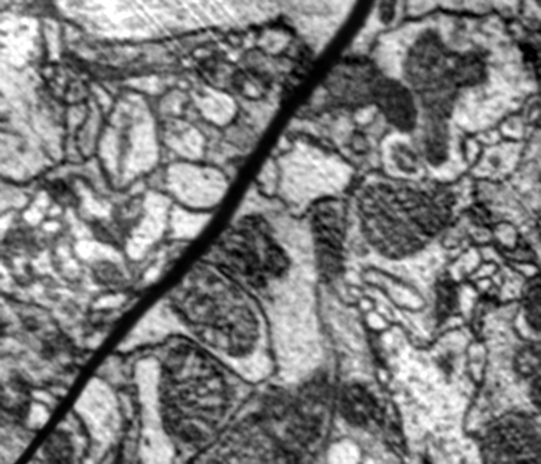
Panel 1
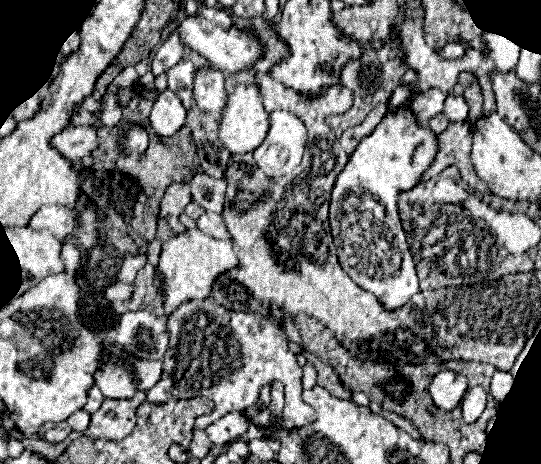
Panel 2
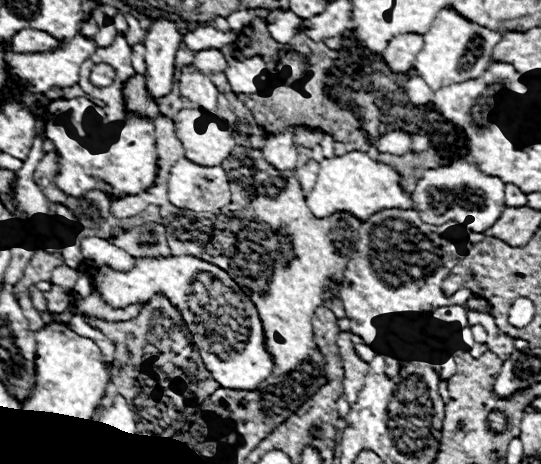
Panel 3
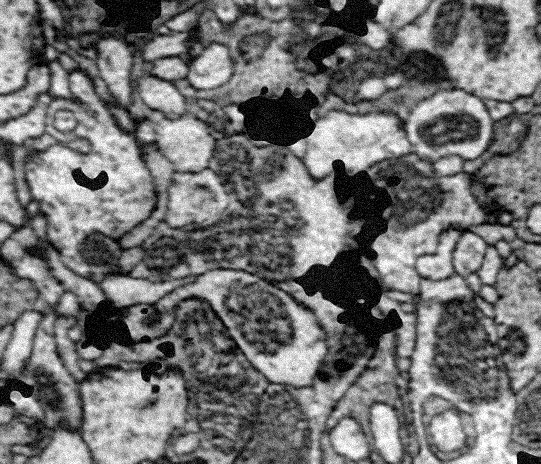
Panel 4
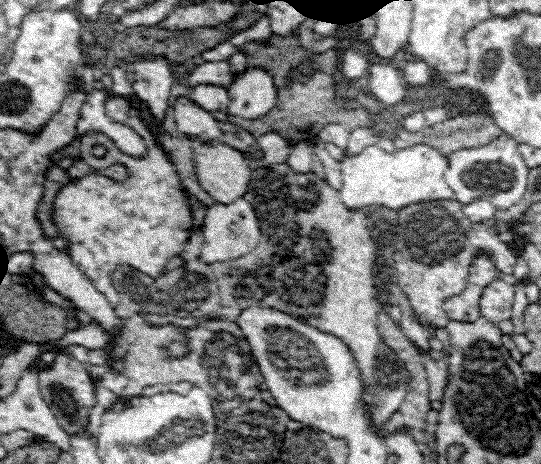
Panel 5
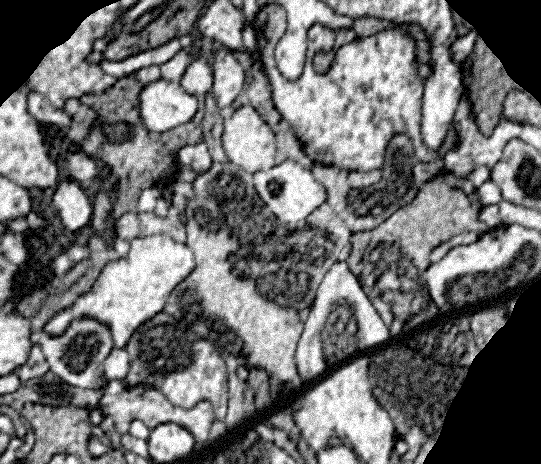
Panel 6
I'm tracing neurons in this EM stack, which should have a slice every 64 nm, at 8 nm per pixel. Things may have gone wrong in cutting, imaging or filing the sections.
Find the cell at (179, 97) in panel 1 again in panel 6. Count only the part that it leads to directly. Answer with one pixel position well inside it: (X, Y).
(198, 81)

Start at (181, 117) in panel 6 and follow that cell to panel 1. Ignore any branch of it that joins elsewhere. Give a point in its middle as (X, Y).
(218, 108)

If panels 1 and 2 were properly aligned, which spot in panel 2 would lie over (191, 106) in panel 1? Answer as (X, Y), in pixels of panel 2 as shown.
(182, 92)

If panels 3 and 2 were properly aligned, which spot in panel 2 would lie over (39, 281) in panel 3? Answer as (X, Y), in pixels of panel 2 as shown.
(454, 83)

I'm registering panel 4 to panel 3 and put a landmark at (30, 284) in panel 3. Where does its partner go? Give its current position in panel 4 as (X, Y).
(61, 340)

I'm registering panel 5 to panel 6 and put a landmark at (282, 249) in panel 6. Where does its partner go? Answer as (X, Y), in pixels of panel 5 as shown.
(281, 259)

